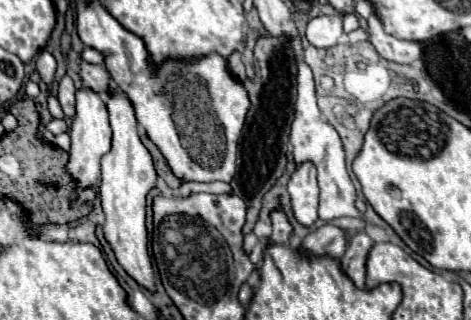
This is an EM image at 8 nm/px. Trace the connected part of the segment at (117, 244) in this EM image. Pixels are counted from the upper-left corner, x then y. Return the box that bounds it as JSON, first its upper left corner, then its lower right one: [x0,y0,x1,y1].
[100,87,158,291]

